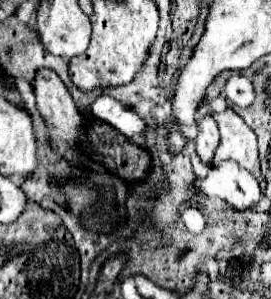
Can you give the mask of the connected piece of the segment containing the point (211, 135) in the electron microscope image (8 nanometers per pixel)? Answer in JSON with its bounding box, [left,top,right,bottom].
[196,115,220,165]

